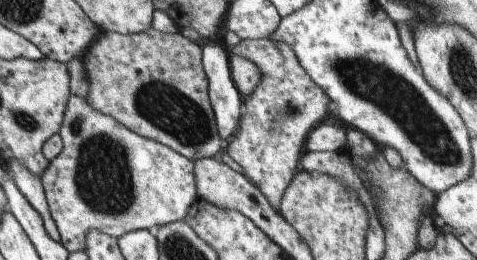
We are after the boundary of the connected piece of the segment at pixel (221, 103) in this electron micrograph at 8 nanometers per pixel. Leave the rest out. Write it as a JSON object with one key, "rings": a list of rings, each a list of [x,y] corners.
{"rings":[[[215,42],[201,43],[202,68],[208,81],[208,100],[216,130],[223,142],[231,137],[240,121],[243,97],[233,85],[227,53]]]}

